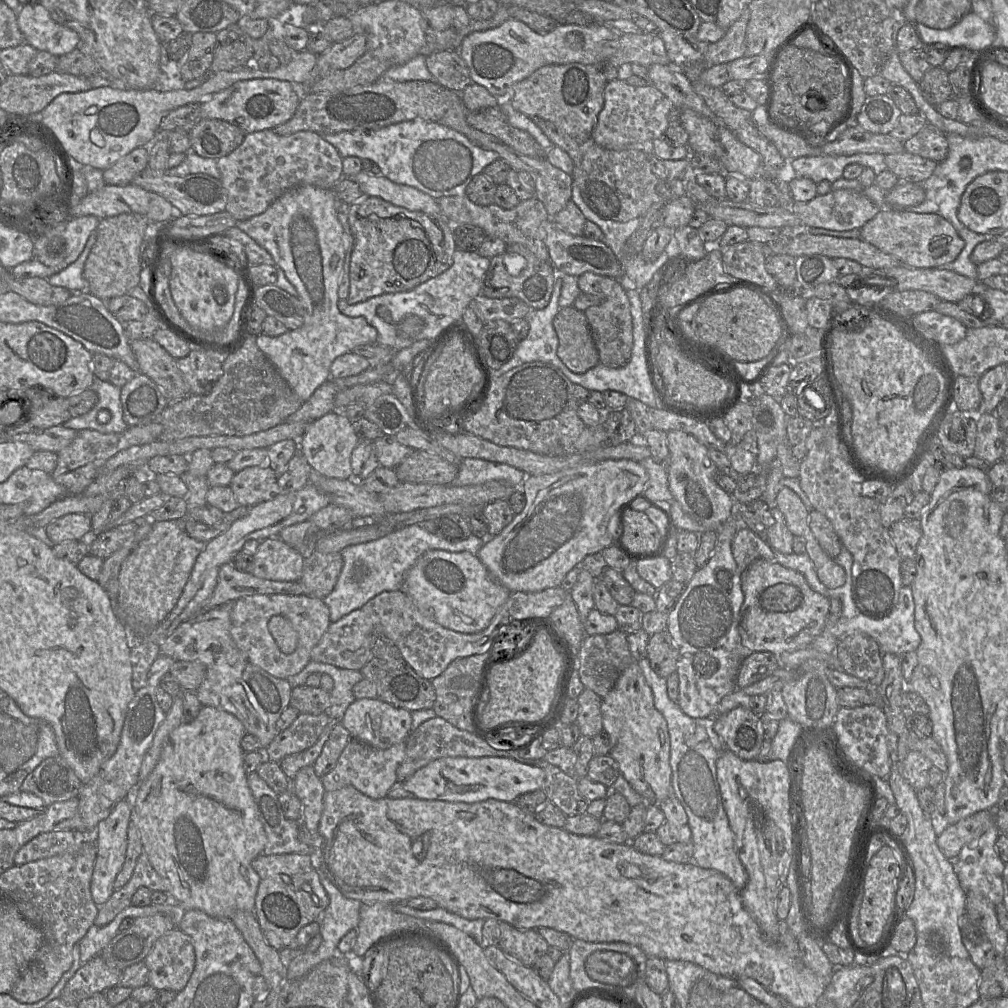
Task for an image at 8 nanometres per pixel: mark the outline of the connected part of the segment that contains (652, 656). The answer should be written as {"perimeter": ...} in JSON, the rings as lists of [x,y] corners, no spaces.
{"perimeter":[[[667,630],[650,636],[647,658],[652,670],[660,677],[667,678],[677,671],[679,652]]]}

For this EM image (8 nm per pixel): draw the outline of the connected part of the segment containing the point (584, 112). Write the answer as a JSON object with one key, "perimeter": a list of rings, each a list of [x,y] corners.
{"perimeter":[[[582,63],[551,64],[537,69],[529,77],[516,83],[511,90],[512,107],[531,119],[554,146],[566,151],[573,164],[579,164],[585,152],[595,143],[594,131],[598,116],[604,106],[607,81],[600,66]]]}

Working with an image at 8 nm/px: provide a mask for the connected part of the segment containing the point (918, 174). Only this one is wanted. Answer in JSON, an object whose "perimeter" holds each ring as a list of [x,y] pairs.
{"perimeter":[[[906,151],[885,155],[885,163],[900,182],[924,182],[937,166],[933,160]]]}

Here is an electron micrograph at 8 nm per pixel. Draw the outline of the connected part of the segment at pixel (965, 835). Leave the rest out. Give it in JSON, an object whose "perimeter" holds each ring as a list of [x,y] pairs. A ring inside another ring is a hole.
{"perimeter":[[[981,810],[954,824],[940,824],[937,845],[948,860],[956,860],[965,844],[978,839],[994,822],[991,810]]]}

